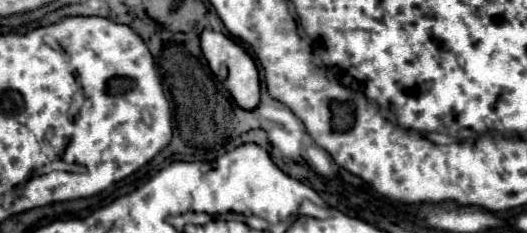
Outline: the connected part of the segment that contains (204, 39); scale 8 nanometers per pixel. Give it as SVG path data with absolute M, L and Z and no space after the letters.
M205 29L201 33L201 49L203 49L203 55L211 71L231 91L237 105L243 109L255 109L259 105L259 71L255 67L253 57L237 41L233 41L231 37L219 31L211 31L211 29Z

